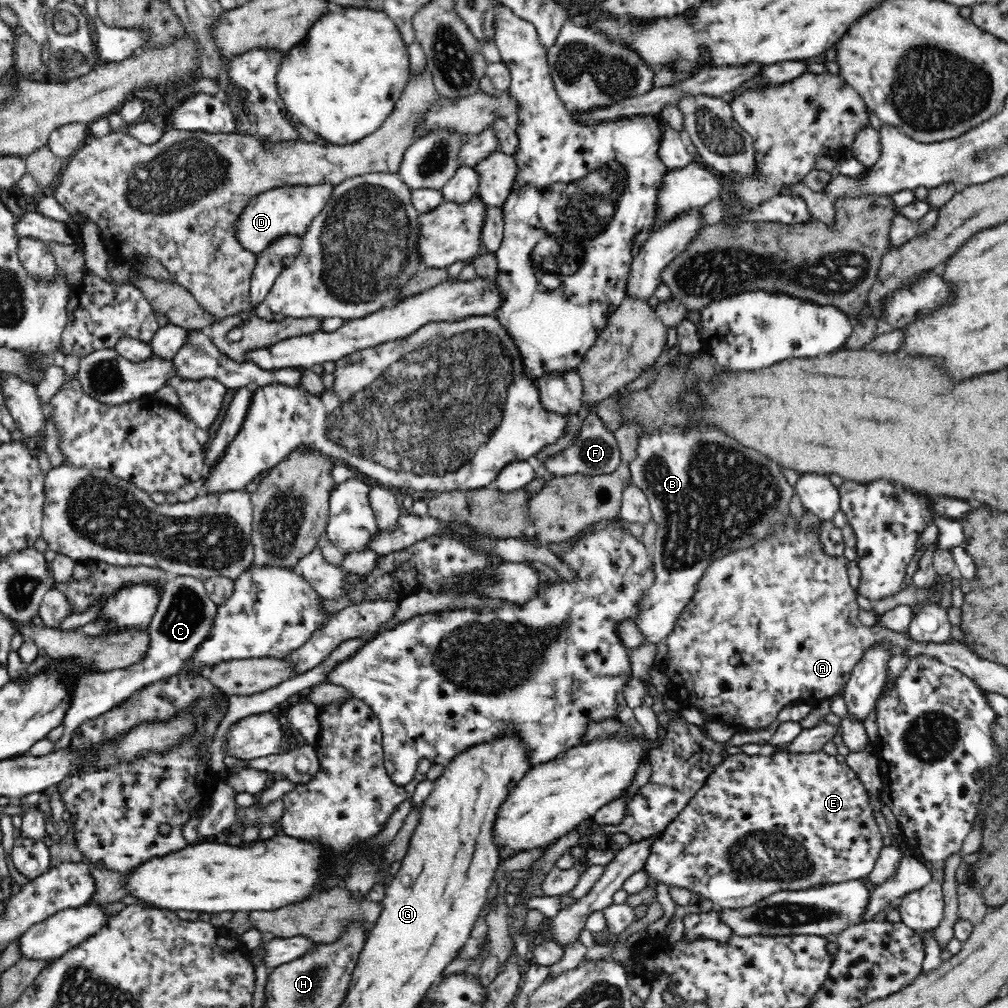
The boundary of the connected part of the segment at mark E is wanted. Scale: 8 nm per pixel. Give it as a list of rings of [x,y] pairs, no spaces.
[[[821,750],[796,754],[780,751],[774,752],[770,756],[763,756],[759,753],[750,756],[740,752],[726,757],[714,768],[714,772],[710,773],[708,780],[702,785],[702,788],[698,789],[694,798],[690,799],[680,814],[661,832],[657,841],[651,846],[651,853],[645,862],[645,869],[648,877],[652,876],[664,884],[686,888],[698,895],[702,894],[704,898],[711,900],[715,907],[721,908],[744,908],[782,890],[795,891],[814,886],[861,880],[867,878],[873,871],[880,850],[884,846],[883,836],[874,813],[874,810],[868,805],[866,787],[859,776],[846,763],[839,762],[834,755]]]

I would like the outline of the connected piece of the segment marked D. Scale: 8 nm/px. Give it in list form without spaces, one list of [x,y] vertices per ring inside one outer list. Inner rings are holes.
[[[295,185],[295,187],[276,187],[253,196],[248,200],[240,216],[234,220],[232,228],[240,247],[247,252],[260,253],[265,250],[278,236],[302,236],[310,226],[314,216],[326,206],[334,185]]]

